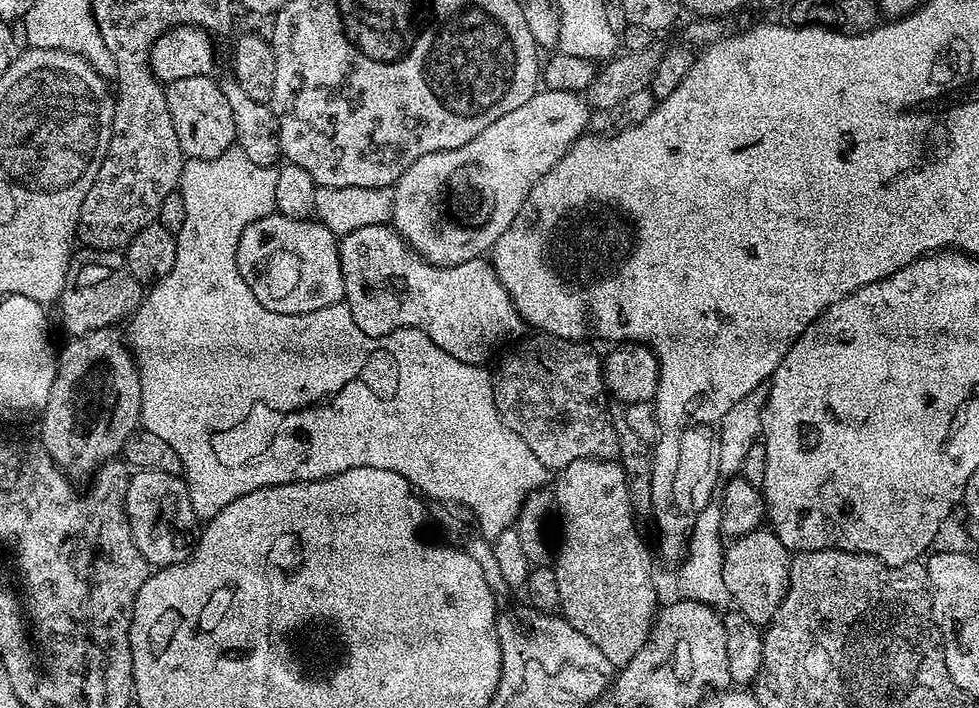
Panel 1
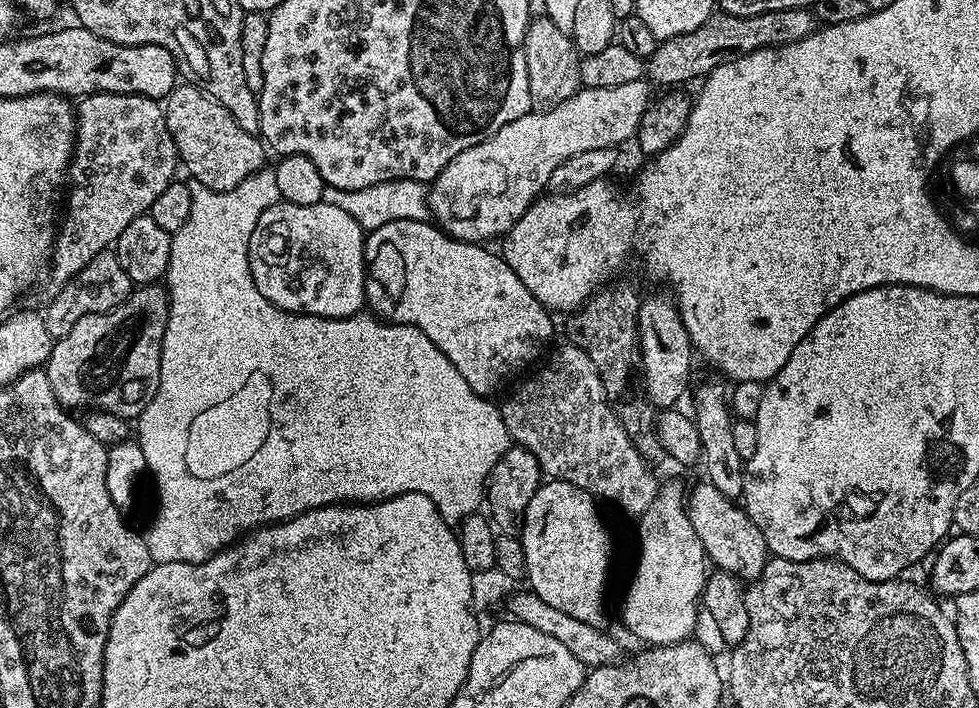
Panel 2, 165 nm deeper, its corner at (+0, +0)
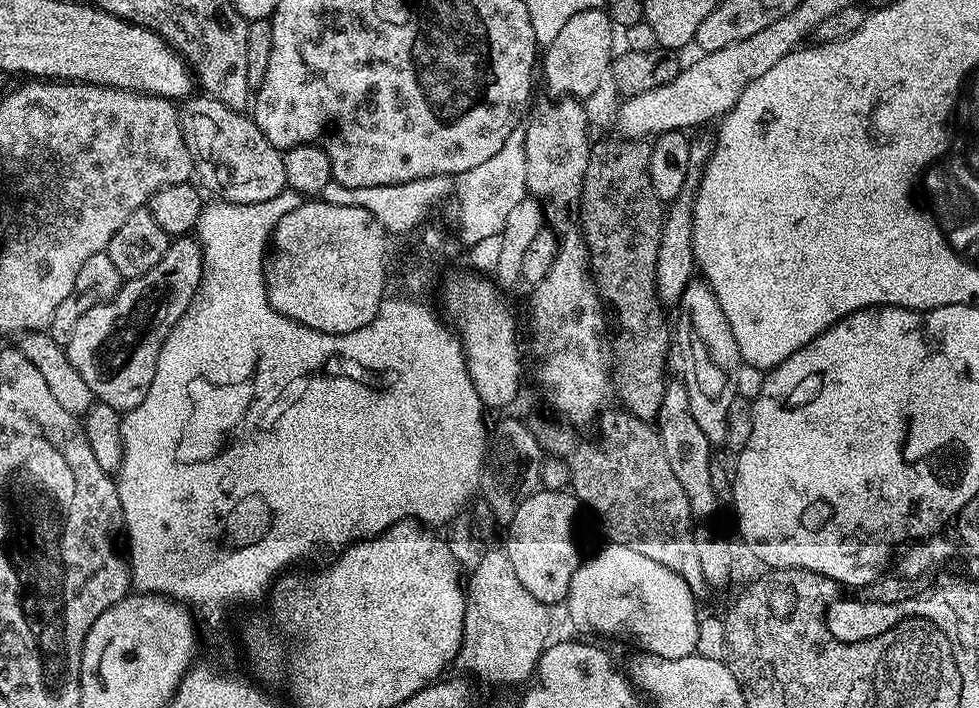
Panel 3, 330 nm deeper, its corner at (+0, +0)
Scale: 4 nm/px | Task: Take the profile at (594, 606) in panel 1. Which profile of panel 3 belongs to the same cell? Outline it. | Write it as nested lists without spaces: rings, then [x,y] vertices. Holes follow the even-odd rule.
[[[537,490],[533,496],[526,498],[522,506],[518,506],[518,514],[506,526],[508,532],[508,545],[506,551],[510,558],[510,566],[514,566],[514,574],[518,574],[518,582],[538,598],[538,602],[555,606],[556,603],[567,601],[570,582],[576,569],[582,563],[582,555],[572,541],[572,515],[578,509],[578,501],[568,490]]]

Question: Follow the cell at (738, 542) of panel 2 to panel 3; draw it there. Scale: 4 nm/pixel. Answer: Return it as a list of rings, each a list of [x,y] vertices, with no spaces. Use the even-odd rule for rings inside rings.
[[[669,383],[664,390],[660,415],[658,417],[658,431],[660,441],[664,444],[666,458],[670,461],[670,470],[678,477],[682,490],[686,490],[686,498],[690,504],[693,517],[708,516],[715,508],[718,501],[712,486],[710,486],[710,466],[714,461],[713,445],[709,444],[706,434],[702,434],[698,422],[688,409],[688,392],[683,383]]]

